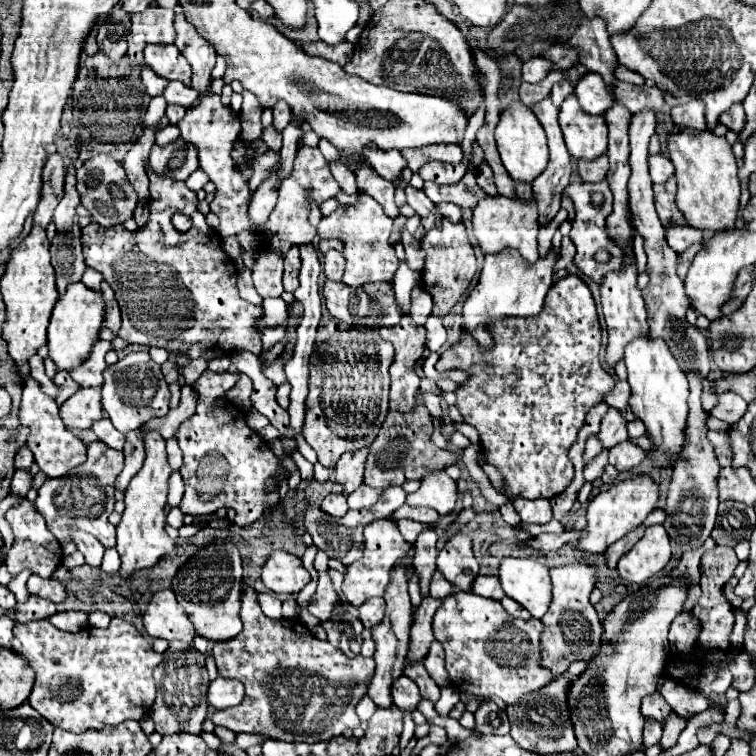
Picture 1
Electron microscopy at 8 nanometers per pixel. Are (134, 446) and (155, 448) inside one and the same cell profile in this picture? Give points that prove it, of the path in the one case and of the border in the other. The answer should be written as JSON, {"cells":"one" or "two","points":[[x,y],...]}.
{"cells":"two","points":[[125,492],[128,489],[130,480],[138,474],[146,459],[144,436],[142,436],[141,429]]}

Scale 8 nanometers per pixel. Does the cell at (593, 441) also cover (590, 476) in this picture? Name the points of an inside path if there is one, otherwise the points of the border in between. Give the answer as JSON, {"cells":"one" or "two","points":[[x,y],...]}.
{"cells":"two","points":[[585,465],[589,464],[604,449]]}

